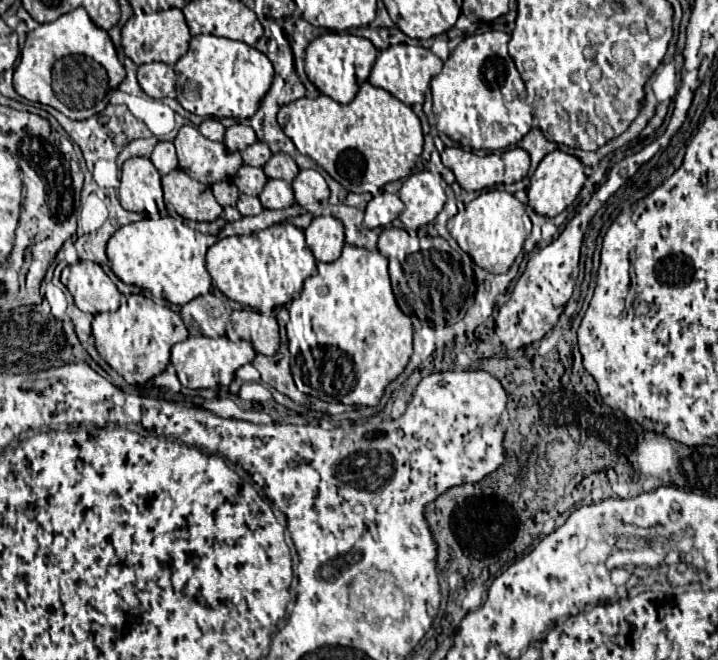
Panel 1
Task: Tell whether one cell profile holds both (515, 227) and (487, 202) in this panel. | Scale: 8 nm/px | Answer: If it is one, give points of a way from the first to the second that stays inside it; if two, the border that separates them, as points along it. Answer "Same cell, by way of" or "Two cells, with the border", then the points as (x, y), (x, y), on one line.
Same cell, by way of (512, 229)

